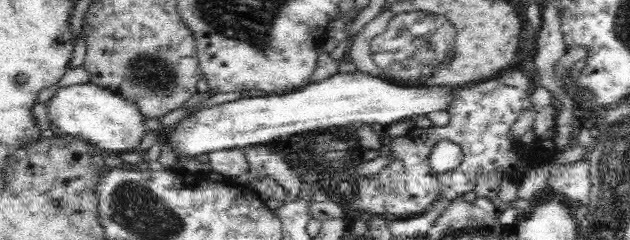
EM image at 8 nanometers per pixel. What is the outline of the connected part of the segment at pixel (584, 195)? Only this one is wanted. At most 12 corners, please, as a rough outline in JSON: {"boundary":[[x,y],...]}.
{"boundary":[[587,160],[550,171],[546,188],[588,204]]}

